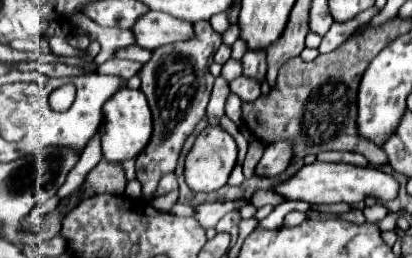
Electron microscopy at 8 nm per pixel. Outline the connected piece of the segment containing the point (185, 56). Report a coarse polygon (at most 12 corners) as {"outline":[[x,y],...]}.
{"outline":[[209,21],[151,51],[137,77],[153,139],[135,159],[143,195],[177,167],[211,97],[223,43]]}

